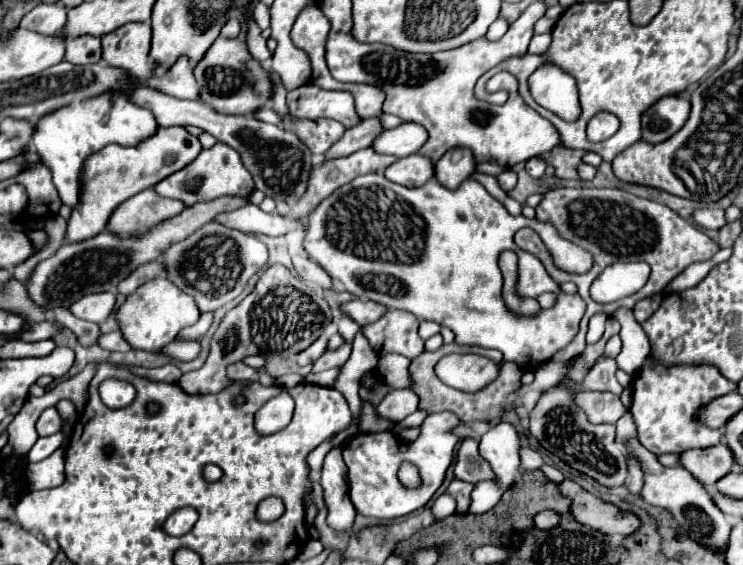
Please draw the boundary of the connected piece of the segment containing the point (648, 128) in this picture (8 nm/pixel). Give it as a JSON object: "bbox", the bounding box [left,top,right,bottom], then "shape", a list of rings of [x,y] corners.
{"bbox":[642,97,690,143],"shape":[[[664,97],[654,103],[642,117],[642,139],[648,143],[660,143],[674,135],[690,113],[686,97]]]}

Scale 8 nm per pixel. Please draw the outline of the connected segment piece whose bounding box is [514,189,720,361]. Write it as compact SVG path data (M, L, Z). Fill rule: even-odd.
M552 189L552 191L546 191L540 205L536 207L536 219L550 221L558 229L560 237L594 253L594 265L588 273L584 273L584 275L566 273L554 265L550 251L546 249L546 245L532 229L522 228L514 236L518 247L534 253L556 283L564 283L564 281L576 283L580 297L586 301L586 313L580 321L578 335L572 339L570 345L566 345L566 349L562 349L562 353L558 353L558 357L554 357L554 361L574 359L584 351L584 335L588 329L588 319L594 313L606 313L608 317L612 317L612 313L620 307L632 309L642 297L660 293L688 265L692 265L696 261L706 261L720 249L708 235L704 235L700 229L696 229L694 225L684 221L678 213L674 213L666 205L660 205L660 203L654 203L648 199L640 199L640 197L636 197L628 191L620 191L620 189ZM616 259L648 263L652 267L650 279L648 279L646 287L642 287L638 293L624 297L622 301L600 305L600 303L592 301L588 295L590 283L596 279L598 273L602 273L602 269L606 265L614 263Z

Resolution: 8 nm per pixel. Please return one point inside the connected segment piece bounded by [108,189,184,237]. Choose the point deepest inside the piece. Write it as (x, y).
(139, 213)

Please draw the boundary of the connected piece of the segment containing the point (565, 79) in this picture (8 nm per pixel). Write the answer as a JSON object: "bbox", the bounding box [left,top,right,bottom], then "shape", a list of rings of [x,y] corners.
{"bbox":[530,65,580,121],"shape":[[[554,65],[540,67],[530,75],[530,93],[538,105],[564,121],[576,121],[576,117],[580,117],[578,90],[574,79]]]}

